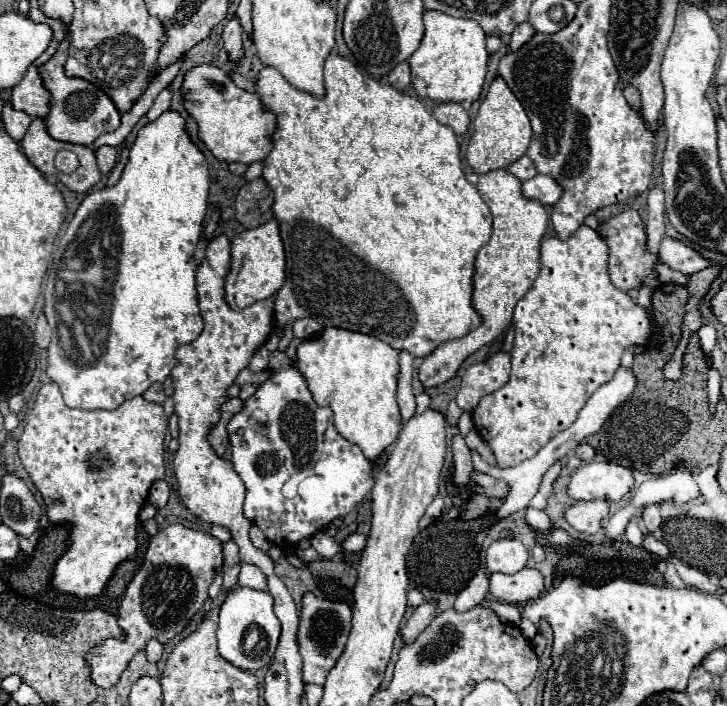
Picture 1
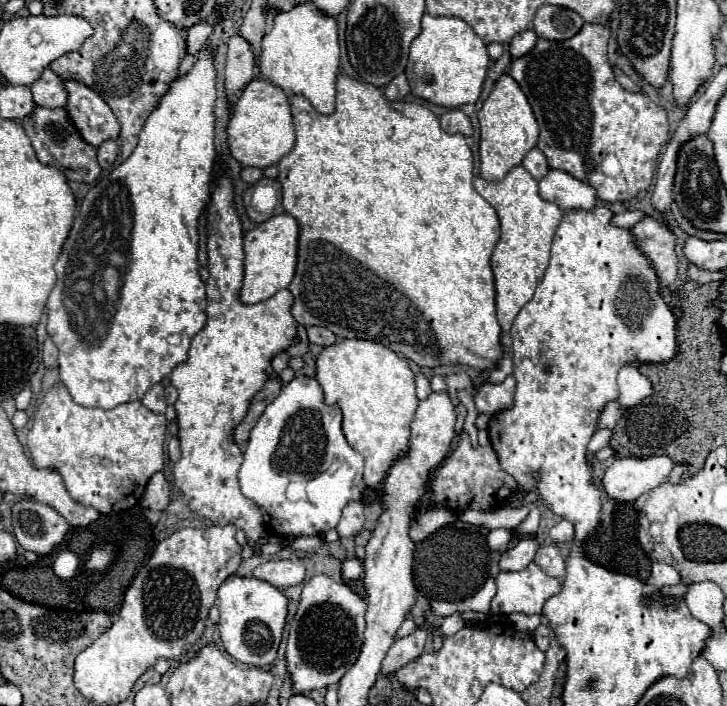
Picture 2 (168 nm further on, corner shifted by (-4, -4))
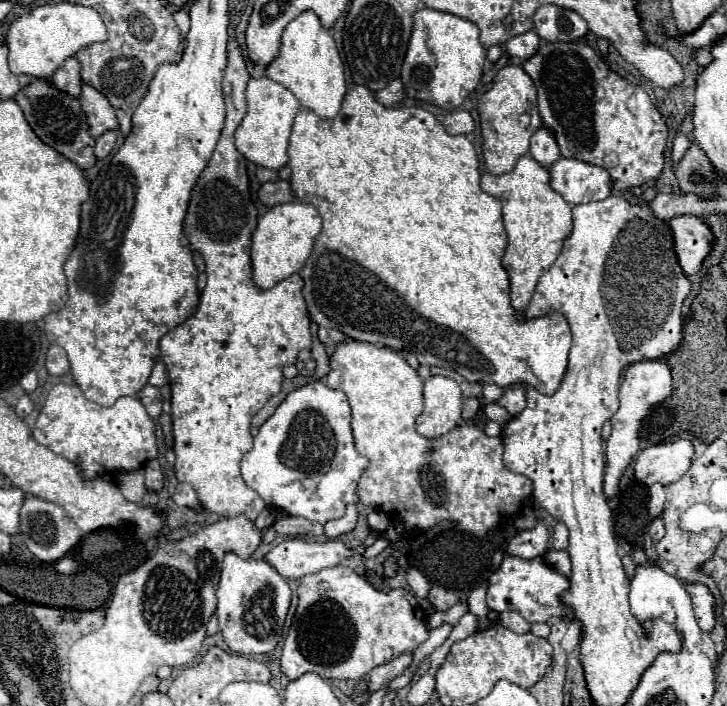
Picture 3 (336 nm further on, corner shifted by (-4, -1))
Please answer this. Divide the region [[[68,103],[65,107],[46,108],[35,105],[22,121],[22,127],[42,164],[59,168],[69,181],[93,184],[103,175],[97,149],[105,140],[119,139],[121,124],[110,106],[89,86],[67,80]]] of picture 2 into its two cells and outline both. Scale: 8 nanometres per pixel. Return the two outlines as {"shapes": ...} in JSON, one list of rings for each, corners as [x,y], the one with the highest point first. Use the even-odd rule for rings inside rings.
{"shapes":[[[[67,80],[68,114],[85,142],[97,149],[105,140],[119,139],[121,124],[110,106],[89,86]]],[[[35,105],[31,113],[21,119],[22,127],[42,164],[59,168],[69,181],[93,184],[103,175],[97,160],[97,148],[85,142],[79,128],[72,121],[67,108],[46,108]]]]}

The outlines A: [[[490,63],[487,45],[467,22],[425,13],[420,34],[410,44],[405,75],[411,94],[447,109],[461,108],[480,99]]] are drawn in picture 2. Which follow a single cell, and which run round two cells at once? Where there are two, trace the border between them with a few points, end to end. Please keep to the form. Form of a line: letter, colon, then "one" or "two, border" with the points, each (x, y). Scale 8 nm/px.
A: one

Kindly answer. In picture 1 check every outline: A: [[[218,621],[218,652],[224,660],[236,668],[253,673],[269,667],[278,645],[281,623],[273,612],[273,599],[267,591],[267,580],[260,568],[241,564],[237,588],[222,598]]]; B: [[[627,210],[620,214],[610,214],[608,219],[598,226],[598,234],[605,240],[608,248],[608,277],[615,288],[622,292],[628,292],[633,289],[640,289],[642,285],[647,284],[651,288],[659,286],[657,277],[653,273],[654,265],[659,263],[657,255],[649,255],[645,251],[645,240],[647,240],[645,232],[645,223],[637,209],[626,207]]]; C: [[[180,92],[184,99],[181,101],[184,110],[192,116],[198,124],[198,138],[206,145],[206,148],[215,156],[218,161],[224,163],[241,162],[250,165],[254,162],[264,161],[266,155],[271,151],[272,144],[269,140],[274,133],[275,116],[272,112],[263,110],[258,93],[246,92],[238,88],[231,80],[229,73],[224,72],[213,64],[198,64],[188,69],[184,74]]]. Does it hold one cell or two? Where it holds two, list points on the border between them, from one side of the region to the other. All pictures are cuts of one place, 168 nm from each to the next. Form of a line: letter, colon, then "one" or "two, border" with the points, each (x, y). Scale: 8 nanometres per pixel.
A: two, border (237, 587), (247, 586), (266, 591)
B: one
C: one

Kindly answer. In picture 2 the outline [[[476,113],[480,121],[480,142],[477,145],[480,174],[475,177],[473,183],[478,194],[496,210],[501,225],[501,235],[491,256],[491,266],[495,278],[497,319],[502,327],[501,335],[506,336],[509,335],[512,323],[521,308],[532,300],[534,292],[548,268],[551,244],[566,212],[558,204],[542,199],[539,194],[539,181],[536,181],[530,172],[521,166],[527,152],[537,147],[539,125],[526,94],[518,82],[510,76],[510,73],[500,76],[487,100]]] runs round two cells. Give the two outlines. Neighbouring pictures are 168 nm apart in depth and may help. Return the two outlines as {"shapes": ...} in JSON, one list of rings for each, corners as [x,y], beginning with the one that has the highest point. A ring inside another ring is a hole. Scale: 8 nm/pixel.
{"shapes":[[[[510,73],[500,76],[487,100],[483,102],[476,113],[480,121],[480,142],[477,145],[480,162],[478,176],[492,182],[502,181],[512,168],[522,165],[529,150],[537,147],[538,122],[526,94],[518,82],[510,76]]],[[[518,165],[499,182],[476,176],[475,190],[490,204],[498,215],[501,235],[491,256],[495,278],[497,319],[502,327],[501,335],[509,335],[512,323],[521,308],[532,300],[534,292],[545,274],[551,256],[551,244],[565,211],[543,200],[539,194],[539,181]]]]}

